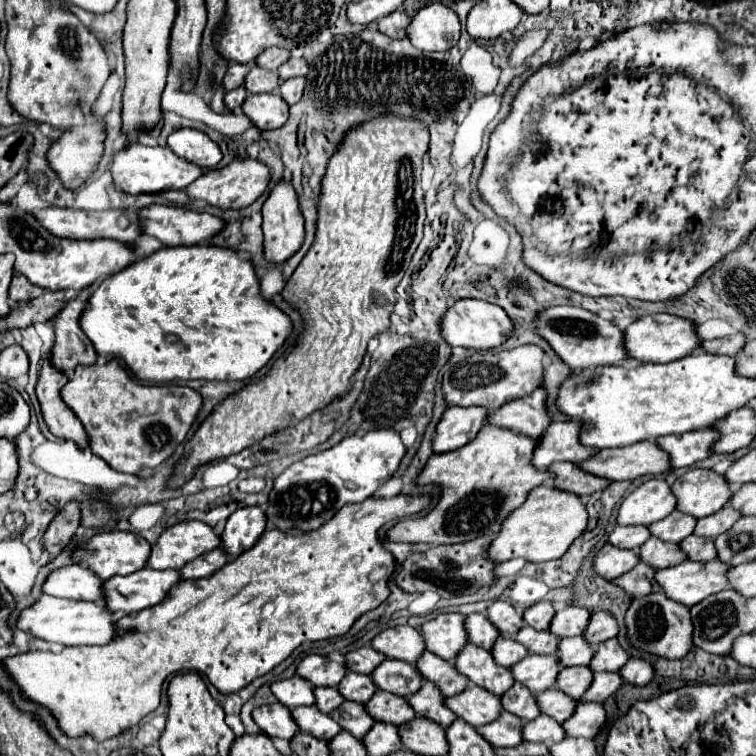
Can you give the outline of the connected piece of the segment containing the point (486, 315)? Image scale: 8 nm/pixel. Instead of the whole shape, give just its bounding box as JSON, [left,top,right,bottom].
[440,299,514,349]

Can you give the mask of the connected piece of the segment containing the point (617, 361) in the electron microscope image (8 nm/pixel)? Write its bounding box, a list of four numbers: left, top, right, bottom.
[536,305,630,369]

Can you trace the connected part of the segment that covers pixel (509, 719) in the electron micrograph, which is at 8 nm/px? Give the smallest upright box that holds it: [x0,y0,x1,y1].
[476,711,522,747]

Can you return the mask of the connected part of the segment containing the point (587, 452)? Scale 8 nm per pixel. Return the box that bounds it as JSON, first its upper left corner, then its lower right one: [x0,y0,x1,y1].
[532,419,600,471]

